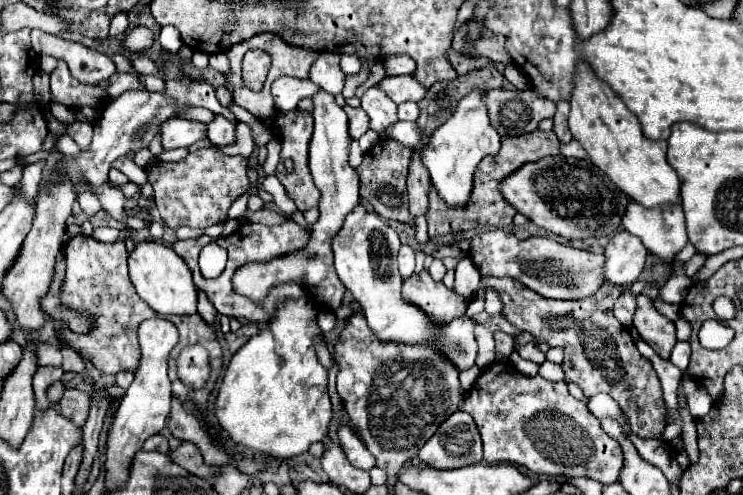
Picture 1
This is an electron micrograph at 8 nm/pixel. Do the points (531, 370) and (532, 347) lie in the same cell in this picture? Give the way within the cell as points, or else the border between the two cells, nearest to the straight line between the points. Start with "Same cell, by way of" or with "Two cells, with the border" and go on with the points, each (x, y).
Two cells, with the border (515, 351), (516, 353), (519, 353), (519, 356), (522, 359), (533, 361), (540, 365)

